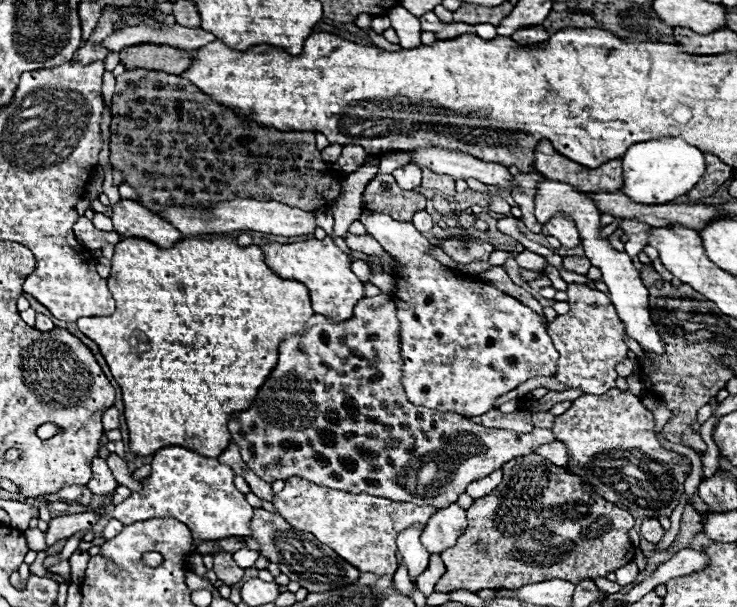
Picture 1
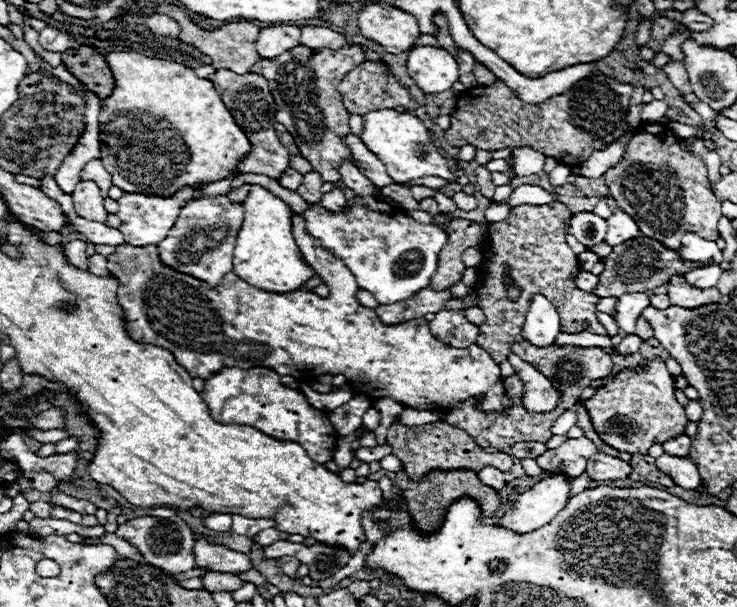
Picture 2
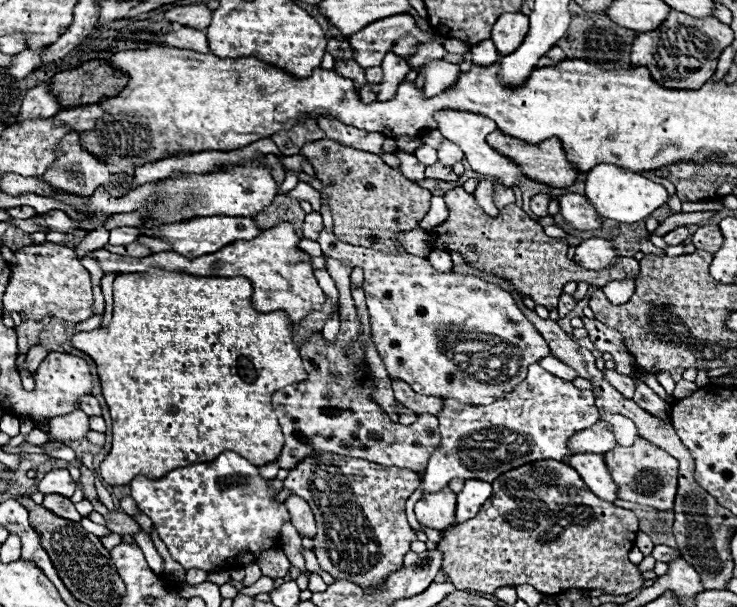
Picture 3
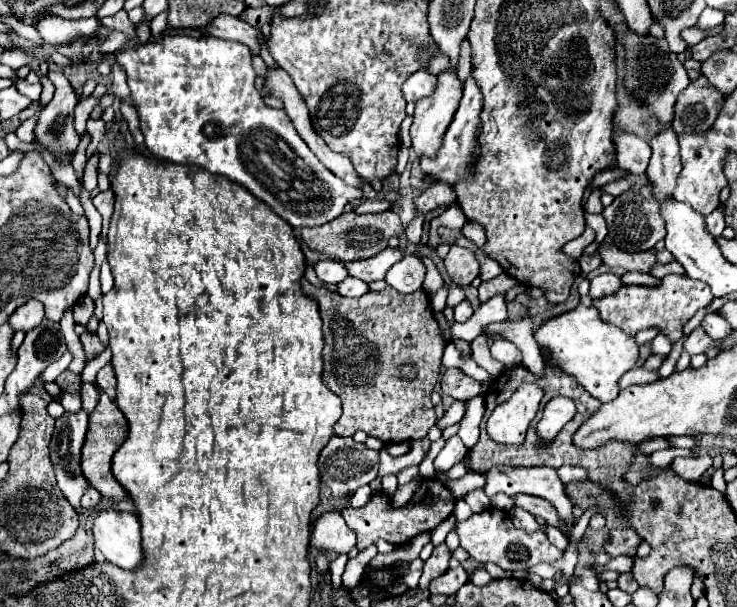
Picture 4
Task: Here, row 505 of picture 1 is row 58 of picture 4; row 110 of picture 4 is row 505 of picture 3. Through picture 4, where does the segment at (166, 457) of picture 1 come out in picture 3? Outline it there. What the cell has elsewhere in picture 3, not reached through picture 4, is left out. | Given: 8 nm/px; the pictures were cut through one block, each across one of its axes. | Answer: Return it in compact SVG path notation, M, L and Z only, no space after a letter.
M228 450L222 452L212 462L190 464L184 468L176 468L168 472L160 480L148 480L138 476L130 482L132 498L136 500L138 508L154 522L160 540L168 546L170 556L184 566L184 570L198 568L212 572L216 568L230 570L230 568L244 568L258 560L264 550L278 546L280 530L286 522L290 522L288 510L284 504L276 502L276 494L270 486L270 480L264 480L258 474L258 468L244 460L240 454Z

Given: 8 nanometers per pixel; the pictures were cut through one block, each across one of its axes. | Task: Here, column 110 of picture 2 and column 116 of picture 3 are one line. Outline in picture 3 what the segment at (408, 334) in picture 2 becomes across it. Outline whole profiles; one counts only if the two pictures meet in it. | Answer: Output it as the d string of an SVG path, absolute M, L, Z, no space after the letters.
M284 222L278 224L274 228L264 230L262 234L258 234L252 240L238 240L234 244L224 246L218 252L212 254L204 254L198 258L184 258L176 252L160 252L160 254L150 254L146 258L132 258L132 256L118 256L112 254L108 250L94 250L90 252L104 274L132 274L132 272L146 272L148 268L162 268L162 270L170 270L170 272L184 272L190 276L200 276L200 278L224 278L224 276L244 276L252 282L252 306L256 312L268 314L268 312L276 312L282 310L288 314L288 318L292 322L302 320L306 314L320 310L326 296L320 290L316 278L314 278L314 270L310 268L310 256L306 252L302 252L296 244L298 244L298 236L294 234L294 228Z

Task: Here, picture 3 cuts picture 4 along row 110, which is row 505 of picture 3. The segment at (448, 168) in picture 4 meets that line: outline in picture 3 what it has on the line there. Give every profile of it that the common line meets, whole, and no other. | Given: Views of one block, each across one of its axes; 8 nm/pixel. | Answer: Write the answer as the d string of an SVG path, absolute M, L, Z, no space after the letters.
M466 480L464 490L458 494L458 502L456 502L456 522L474 518L490 494L492 494L492 486L488 482Z

